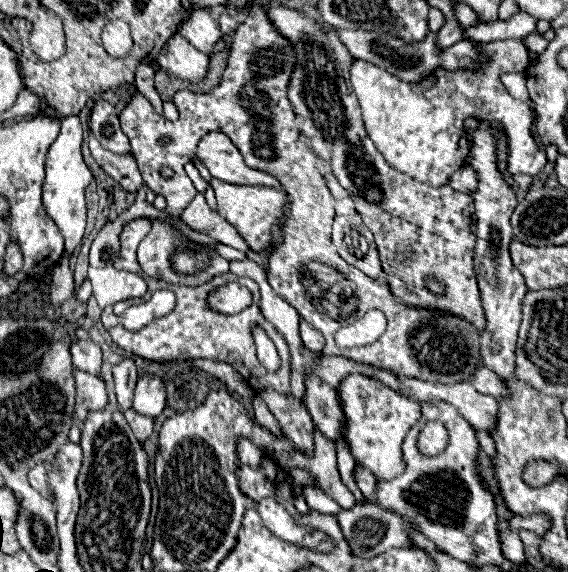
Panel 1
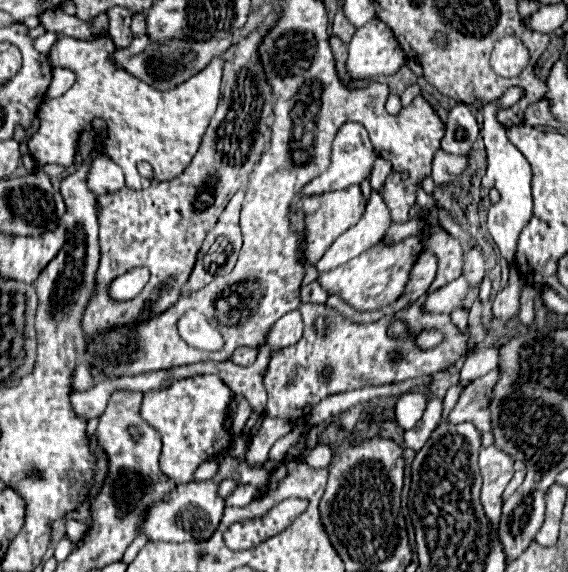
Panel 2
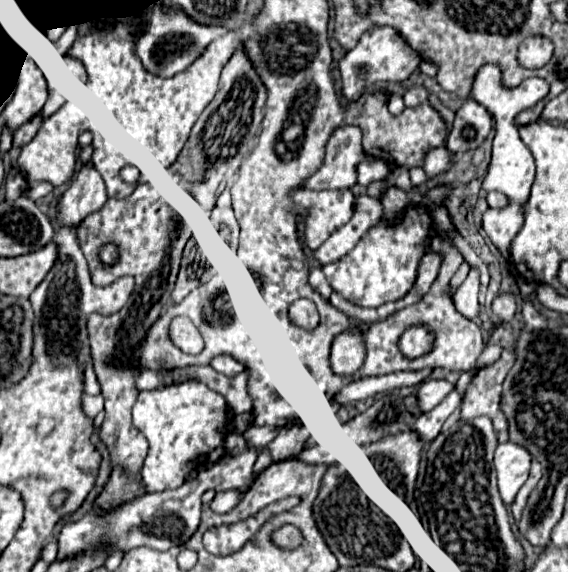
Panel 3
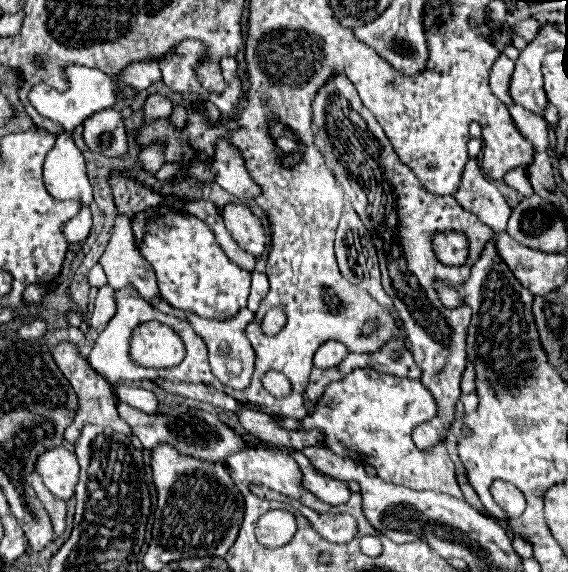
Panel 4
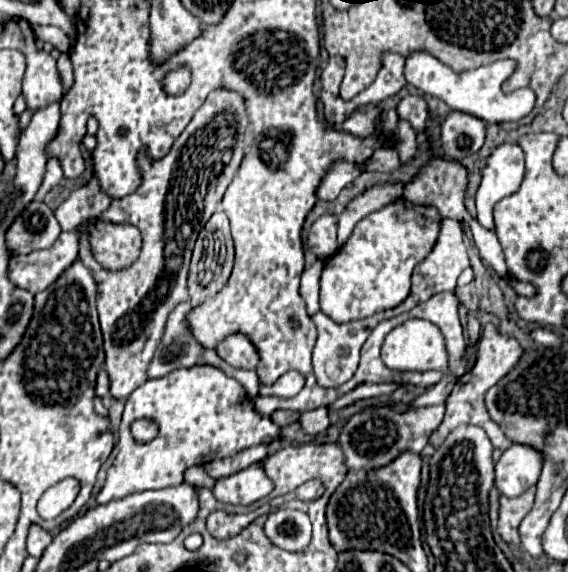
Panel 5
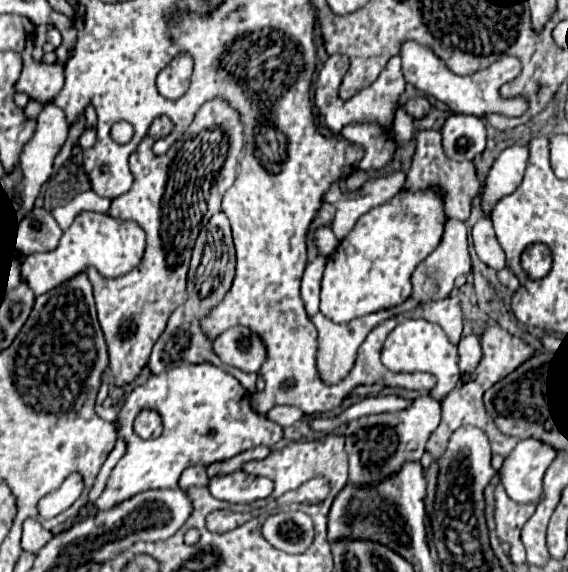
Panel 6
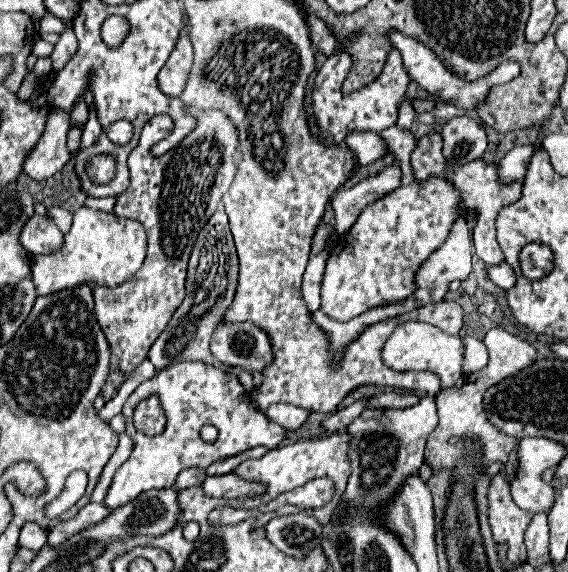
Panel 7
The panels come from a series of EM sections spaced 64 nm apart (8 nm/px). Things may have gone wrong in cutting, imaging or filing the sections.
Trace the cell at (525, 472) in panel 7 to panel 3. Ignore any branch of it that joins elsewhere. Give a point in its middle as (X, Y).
(513, 463)

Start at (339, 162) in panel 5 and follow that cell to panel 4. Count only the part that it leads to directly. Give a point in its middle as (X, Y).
(231, 175)

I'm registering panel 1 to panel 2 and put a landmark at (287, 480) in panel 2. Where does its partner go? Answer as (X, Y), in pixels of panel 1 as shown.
(274, 478)

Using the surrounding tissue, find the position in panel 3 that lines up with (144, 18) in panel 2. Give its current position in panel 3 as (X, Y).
(151, 11)

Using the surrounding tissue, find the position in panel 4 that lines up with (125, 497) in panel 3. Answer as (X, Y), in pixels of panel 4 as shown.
(436, 492)

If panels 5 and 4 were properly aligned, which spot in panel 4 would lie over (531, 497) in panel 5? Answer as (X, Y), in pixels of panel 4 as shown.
(36, 497)

